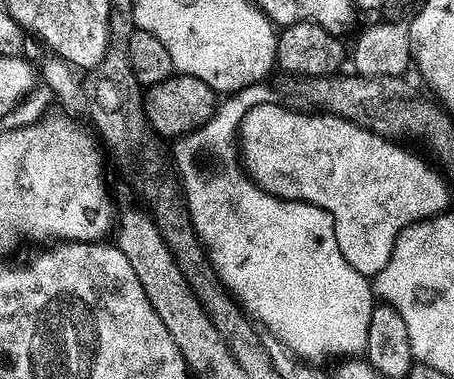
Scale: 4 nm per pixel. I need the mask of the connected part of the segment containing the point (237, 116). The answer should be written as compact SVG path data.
M265 82L252 84L226 95L208 122L194 132L186 132L174 143L177 145L172 145L171 159L178 176L211 176L215 168L215 196L185 196L185 201L191 202L191 205L213 204L190 206L191 222L209 255L209 261L225 283L225 289L268 335L280 338L295 354L308 362L325 362L321 360L329 360L332 356L360 357L367 346L367 330L371 326L375 293L367 277L359 274L359 270L355 270L355 266L343 258L332 214L314 204L304 204L301 200L281 200L264 192L245 175L239 164L217 164L228 140L238 137L247 110L270 103L267 85Z

